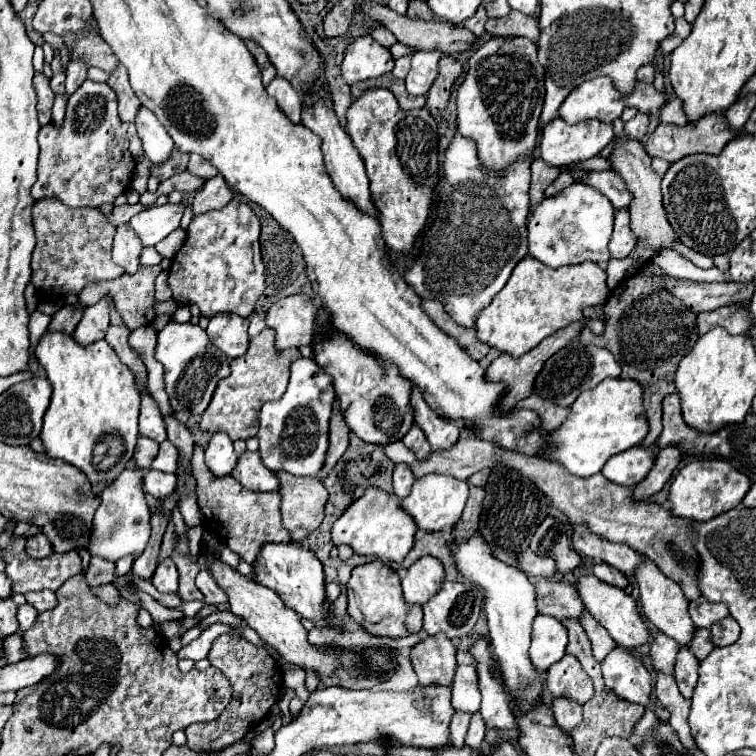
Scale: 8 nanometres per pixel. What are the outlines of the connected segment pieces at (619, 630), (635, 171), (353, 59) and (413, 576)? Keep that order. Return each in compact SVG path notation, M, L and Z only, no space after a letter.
M580 575L576 579L576 591L578 591L578 597L582 599L584 607L590 611L590 615L602 627L606 627L610 637L614 637L614 641L620 647L642 647L644 643L648 643L648 629L646 629L646 625L638 613L636 601L624 589L612 587L604 581L598 581L594 575Z
M616 119L614 123L614 133L618 139L618 145L614 149L614 155L610 157L612 169L616 173L620 173L620 177L626 181L628 189L632 191L634 199L630 203L630 227L634 231L634 235L638 239L642 239L648 247L654 247L656 251L660 251L664 245L672 245L678 235L672 231L668 219L666 219L666 211L662 207L662 193L660 193L660 175L650 167L650 155L644 151L644 147L638 141L630 141L624 137L624 121Z
M370 35L352 41L350 51L344 53L342 77L352 85L356 81L380 77L394 69L394 59L386 47L376 43Z
M420 557L404 575L404 599L412 605L424 605L444 583L444 567L436 557Z

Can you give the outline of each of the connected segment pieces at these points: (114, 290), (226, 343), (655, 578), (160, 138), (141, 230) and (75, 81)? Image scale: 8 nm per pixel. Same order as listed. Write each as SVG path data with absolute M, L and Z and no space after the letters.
M142 265L134 275L130 275L130 281L118 281L118 277L116 277L112 281L98 281L98 283L86 285L82 289L82 293L78 295L78 299L86 307L86 305L94 305L104 295L112 295L120 317L124 319L124 323L130 329L138 329L142 325L150 325L154 321L154 317L156 317L156 311L154 311L154 305L156 305L156 299L154 299L154 279L158 277L160 271L162 271L160 265L156 265L156 267L144 267Z
M216 313L208 325L210 341L228 357L240 357L248 349L248 319L232 313Z
M644 557L644 563L638 567L634 579L636 579L638 585L640 585L640 603L642 603L644 615L646 615L662 633L666 633L668 637L672 637L678 645L688 645L688 643L692 641L692 637L694 637L696 625L694 625L692 619L690 619L688 601L686 601L680 585L676 585L672 579L664 577L664 573L660 573L660 569L658 569L648 557Z
M140 107L135 124L138 127L138 137L142 139L146 157L154 165L164 163L174 149L174 143L168 137L168 131L164 129L164 125L160 125L160 121L156 121L156 115L144 107Z
M166 203L162 207L152 205L146 207L142 213L134 215L130 219L130 227L138 233L144 247L160 243L164 237L168 237L174 229L180 227L180 219L184 213L184 205L172 205Z
M70 59L68 69L66 69L66 93L68 93L68 95L72 95L72 93L84 83L86 71L88 71L88 67L82 65L82 61L76 61L76 59L72 61L72 59Z

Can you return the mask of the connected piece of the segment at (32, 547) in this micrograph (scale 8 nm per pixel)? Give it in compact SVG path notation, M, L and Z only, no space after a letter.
M38 533L38 535L26 539L26 553L32 559L44 559L44 557L48 557L52 553L52 545L42 533Z

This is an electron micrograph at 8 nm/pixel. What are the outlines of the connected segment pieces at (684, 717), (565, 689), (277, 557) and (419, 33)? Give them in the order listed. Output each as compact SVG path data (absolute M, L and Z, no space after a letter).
M656 671L656 697L662 703L662 707L666 707L672 713L670 725L678 733L680 741L686 747L696 747L696 743L690 735L690 727L688 727L690 699L682 697L682 693L678 691L678 685L676 685L672 675L664 675L664 673Z
M572 655L562 657L550 667L550 675L546 677L546 689L554 697L568 697L580 703L586 703L594 695L590 677L584 673L580 661Z
M268 543L260 551L256 563L254 563L256 579L260 585L272 589L282 597L282 601L294 609L302 619L310 621L320 621L330 617L330 611L326 607L326 591L324 591L324 573L322 573L322 563L320 559L302 545L296 543Z
M366 3L366 5L362 7L362 11L368 13L370 17L378 19L386 29L390 29L390 31L396 35L396 39L398 39L400 43L410 45L410 47L414 47L416 51L422 51L422 49L438 49L438 51L442 51L444 55L456 55L456 53L462 53L462 51L470 49L472 43L476 41L476 37L474 37L468 29L464 29L464 27L460 27L460 25L458 25L458 27L450 27L450 25L446 25L446 23L410 19L410 17L406 17L406 15L394 13L392 9L388 9L388 7L384 7L384 5Z

